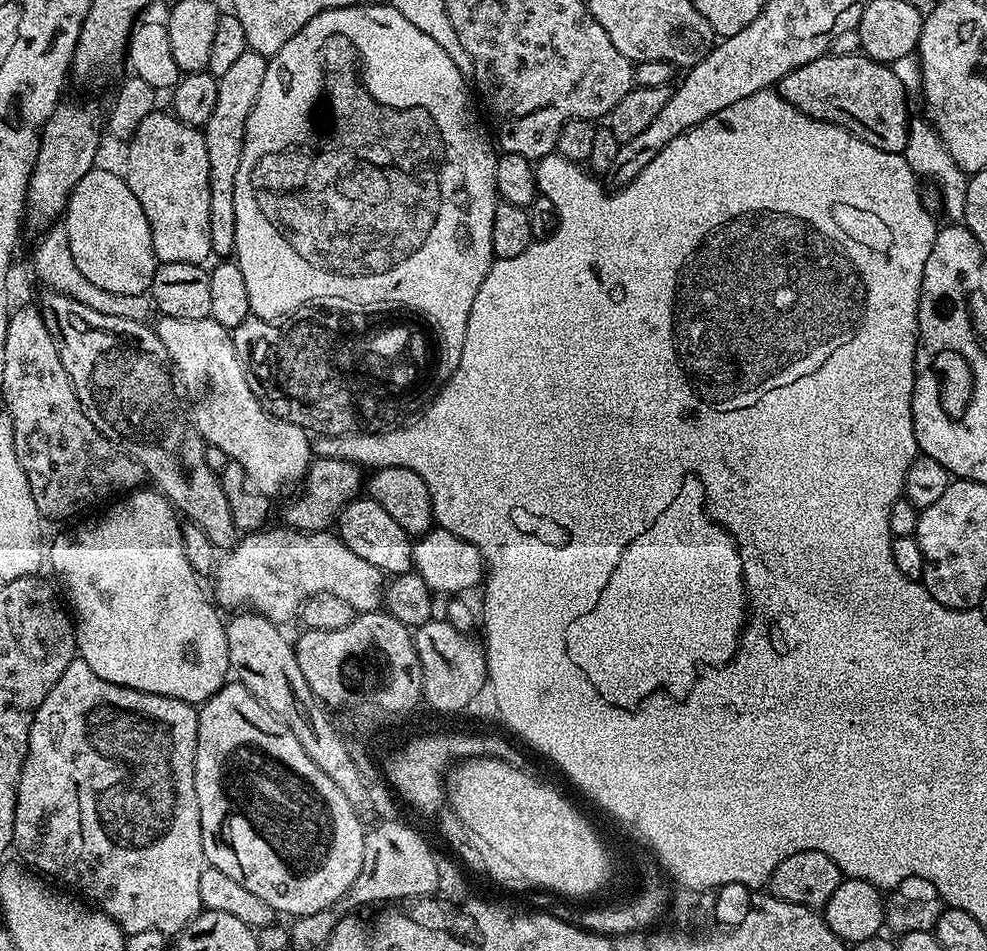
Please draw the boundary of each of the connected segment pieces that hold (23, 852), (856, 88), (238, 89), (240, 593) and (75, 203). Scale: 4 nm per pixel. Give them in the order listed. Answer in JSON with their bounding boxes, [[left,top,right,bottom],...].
[[12,658,206,934],[778,54,910,154],[202,50,269,258],[210,526,385,626],[62,166,158,296]]

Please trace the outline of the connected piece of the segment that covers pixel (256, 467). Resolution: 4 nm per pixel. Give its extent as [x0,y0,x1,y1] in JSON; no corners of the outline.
[154,316,314,498]

